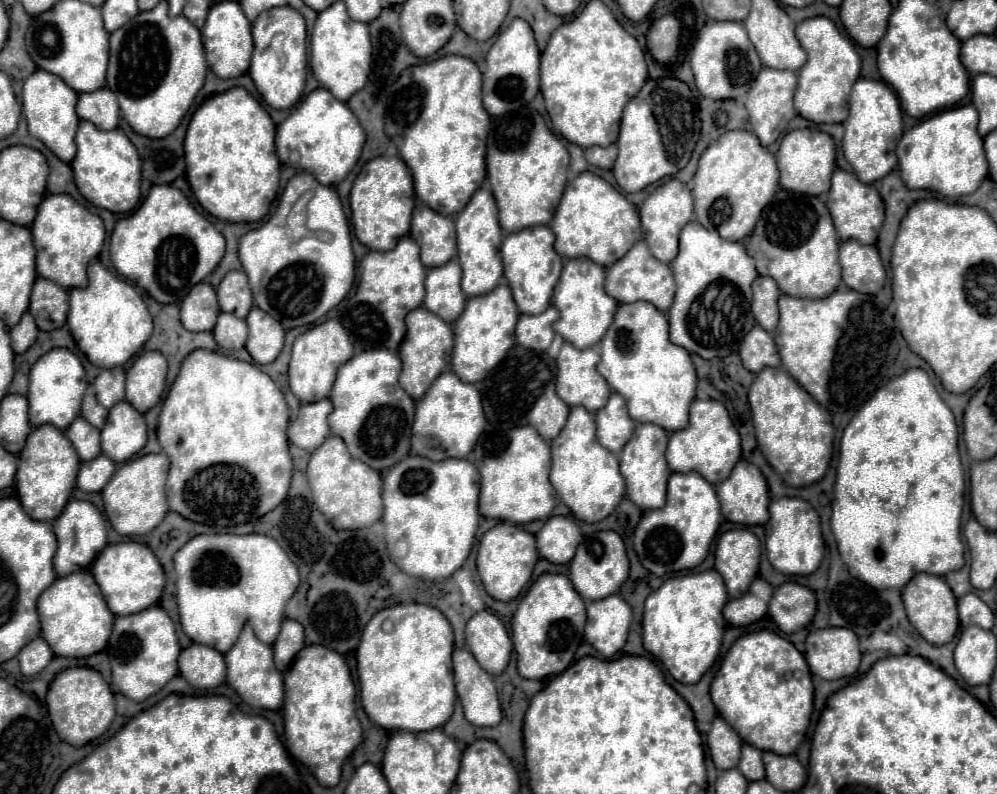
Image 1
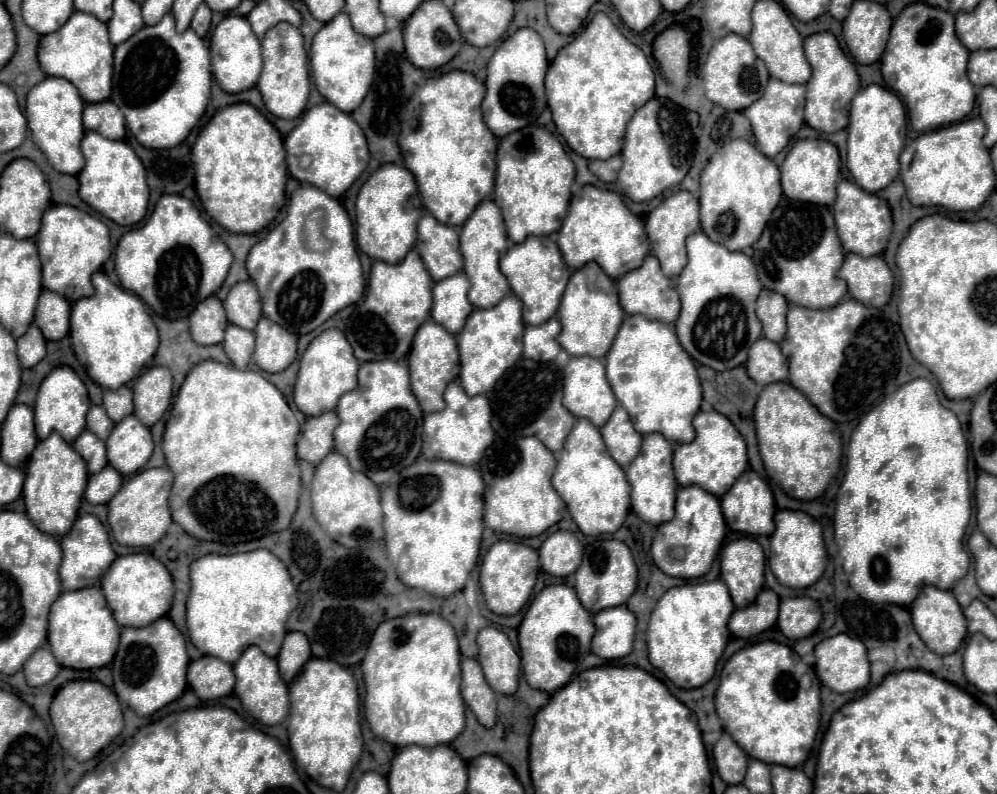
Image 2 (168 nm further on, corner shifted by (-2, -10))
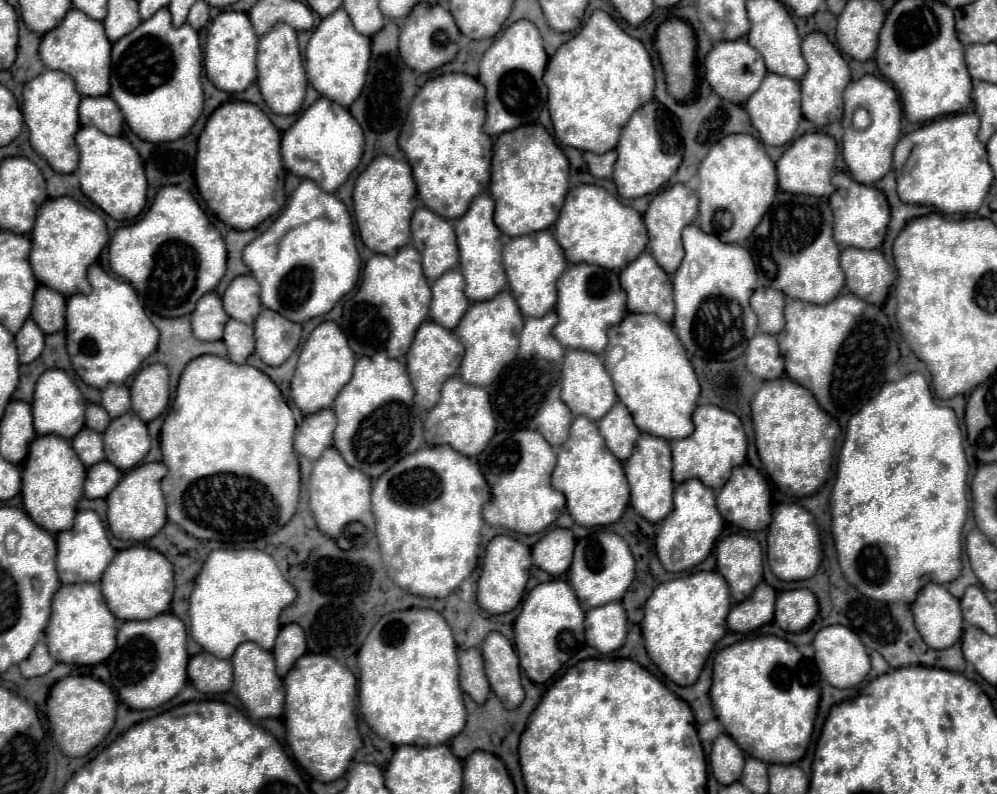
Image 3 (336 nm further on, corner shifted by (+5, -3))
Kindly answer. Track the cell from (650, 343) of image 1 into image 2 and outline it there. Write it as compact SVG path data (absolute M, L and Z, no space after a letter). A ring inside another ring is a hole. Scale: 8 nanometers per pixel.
M628 315L606 355L606 379L618 403L630 413L636 431L662 433L676 443L690 443L696 437L692 417L700 409L702 387L692 357L680 347L670 325Z

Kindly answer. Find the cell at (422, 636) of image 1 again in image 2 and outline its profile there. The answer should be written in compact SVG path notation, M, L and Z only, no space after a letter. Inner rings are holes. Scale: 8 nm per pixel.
M410 613L380 623L362 659L362 673L365 718L374 735L394 747L448 745L464 729L458 639L454 627L440 615Z

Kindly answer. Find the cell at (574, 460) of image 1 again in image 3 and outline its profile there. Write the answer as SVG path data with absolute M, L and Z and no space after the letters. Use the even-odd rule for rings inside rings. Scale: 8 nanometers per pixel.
M577 416L571 424L569 440L557 448L557 466L553 470L553 488L565 494L567 510L581 526L615 524L629 504L629 484L623 464L605 448L597 424L587 416Z

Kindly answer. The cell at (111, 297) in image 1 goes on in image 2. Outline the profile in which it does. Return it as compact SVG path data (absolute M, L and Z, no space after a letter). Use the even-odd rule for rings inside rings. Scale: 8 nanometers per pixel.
M104 271L92 275L94 295L75 301L70 316L70 341L78 361L100 387L120 387L134 379L158 347L158 331L144 309L144 301L114 285Z

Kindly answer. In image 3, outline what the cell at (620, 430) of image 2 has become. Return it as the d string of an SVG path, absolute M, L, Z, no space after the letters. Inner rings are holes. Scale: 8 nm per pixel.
M617 402L605 418L599 420L599 432L605 438L607 448L619 458L627 460L639 438L639 428L633 424L629 410Z

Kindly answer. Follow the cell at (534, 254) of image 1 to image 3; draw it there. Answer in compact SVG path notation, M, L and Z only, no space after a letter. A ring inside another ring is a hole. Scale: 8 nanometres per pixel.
M549 230L511 238L503 248L503 266L511 292L525 316L545 316L557 302L557 278L565 272L567 260L563 248Z

